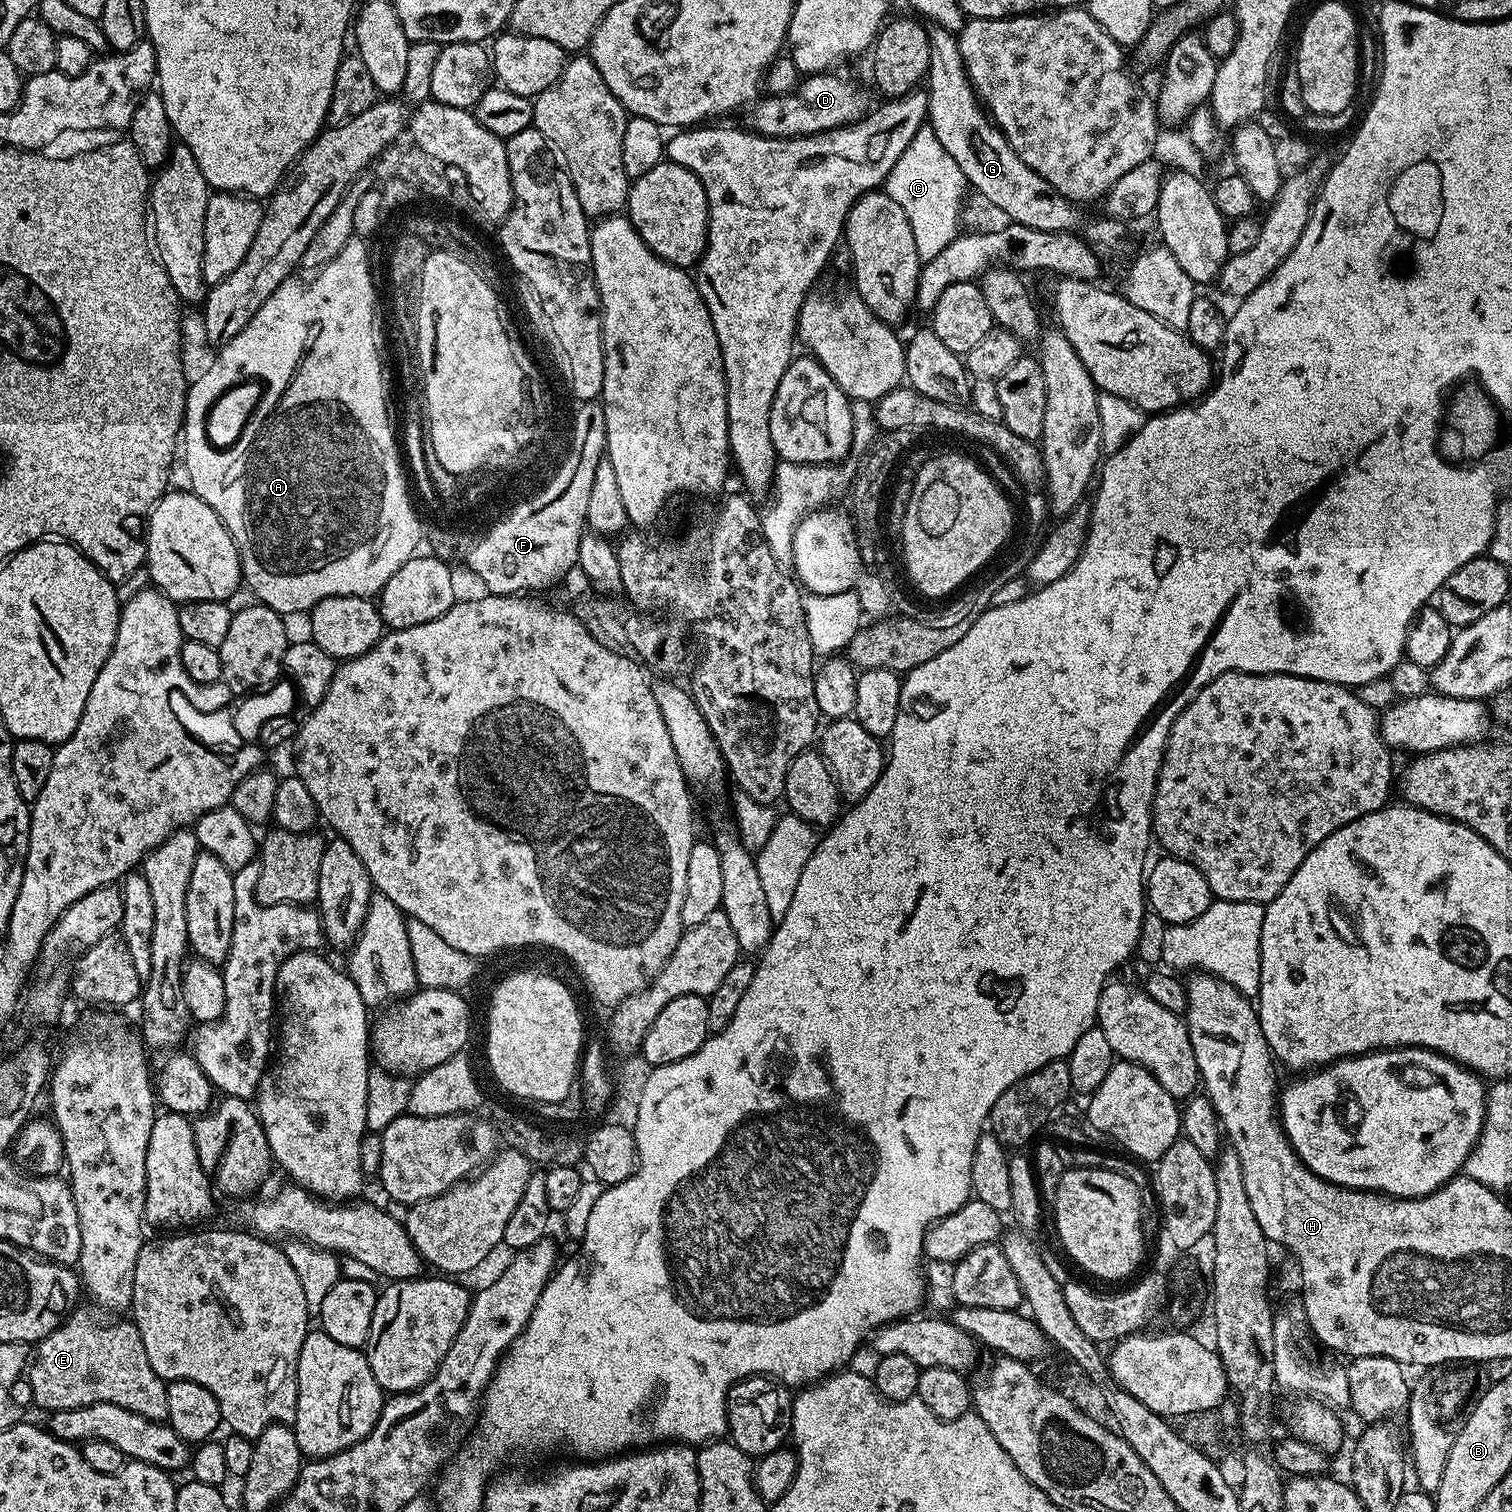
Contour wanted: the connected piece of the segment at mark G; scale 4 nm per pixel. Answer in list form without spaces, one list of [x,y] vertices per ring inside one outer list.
[[[933,27],[928,33],[930,42],[930,62],[928,63],[928,74],[926,77],[926,91],[928,93],[928,119],[927,123],[932,126],[934,134],[942,142],[947,153],[958,164],[962,174],[967,180],[967,187],[973,193],[982,194],[983,197],[999,207],[1009,215],[1011,223],[1030,226],[1036,232],[1071,232],[1080,220],[1081,209],[1071,200],[1059,196],[1052,191],[1050,182],[1042,178],[1010,146],[1010,142],[1000,132],[997,124],[992,122],[991,116],[982,107],[980,97],[976,95],[976,89],[968,80],[966,66],[962,62],[959,39],[953,33],[944,28]]]

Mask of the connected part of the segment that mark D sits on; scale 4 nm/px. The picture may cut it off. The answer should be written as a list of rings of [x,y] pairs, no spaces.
[[[812,74],[788,95],[765,95],[751,105],[751,131],[775,140],[785,140],[795,136],[813,136],[819,132],[829,132],[832,128],[855,124],[869,111],[868,92],[862,85],[836,75],[840,74]]]

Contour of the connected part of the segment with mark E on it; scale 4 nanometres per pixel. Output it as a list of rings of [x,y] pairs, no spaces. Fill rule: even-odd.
[[[83,1306],[77,1307],[64,1317],[64,1321],[61,1322],[53,1332],[46,1334],[46,1338],[42,1338],[35,1345],[34,1355],[31,1357],[30,1363],[26,1369],[26,1384],[28,1380],[29,1386],[32,1387],[33,1402],[40,1408],[48,1408],[47,1411],[49,1413],[61,1412],[67,1408],[81,1408],[84,1404],[114,1402],[114,1406],[126,1406],[126,1410],[134,1410],[134,1414],[142,1414],[142,1418],[167,1421],[168,1411],[166,1410],[166,1394],[168,1393],[168,1384],[162,1378],[158,1378],[158,1374],[154,1374],[154,1366],[150,1366],[150,1358],[146,1358],[146,1346],[142,1346],[142,1334],[138,1334],[138,1330],[131,1319],[108,1318],[112,1320],[99,1320],[99,1318],[95,1316],[97,1313],[95,1311],[92,1312],[87,1312]]]

